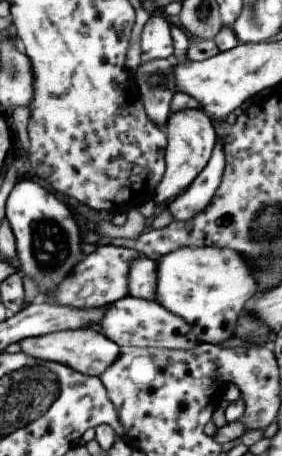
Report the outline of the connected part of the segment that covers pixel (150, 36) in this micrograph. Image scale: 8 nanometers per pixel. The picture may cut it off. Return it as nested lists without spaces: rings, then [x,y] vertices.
[[[150,16],[142,30],[142,40],[140,40],[141,63],[153,59],[173,58],[174,44],[170,35],[170,21],[169,18]]]

